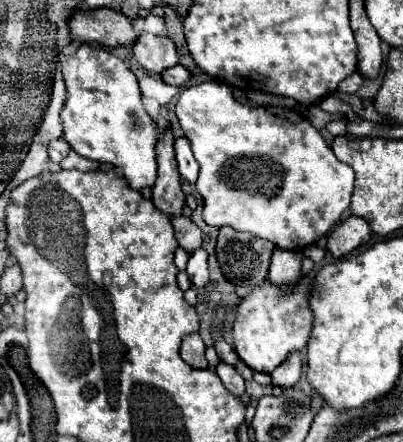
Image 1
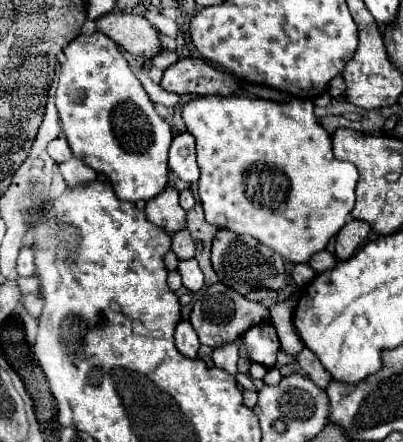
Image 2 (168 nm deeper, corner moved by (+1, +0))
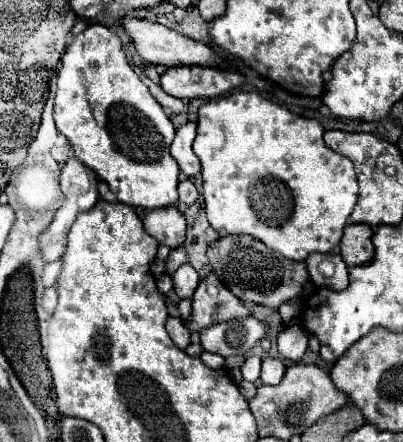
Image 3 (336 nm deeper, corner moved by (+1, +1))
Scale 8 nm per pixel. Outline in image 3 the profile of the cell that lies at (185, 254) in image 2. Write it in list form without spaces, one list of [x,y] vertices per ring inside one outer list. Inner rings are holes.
[[[179,247],[179,249],[175,249],[175,251],[171,251],[169,253],[169,257],[167,257],[167,261],[165,261],[165,271],[169,273],[169,275],[173,275],[181,265],[185,265],[187,263],[187,253],[185,253],[185,249],[183,247]]]

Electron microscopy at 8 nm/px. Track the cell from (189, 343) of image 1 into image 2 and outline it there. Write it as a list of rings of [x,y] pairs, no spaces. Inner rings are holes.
[[[183,320],[179,322],[177,330],[175,330],[175,346],[177,350],[187,356],[187,358],[197,358],[197,350],[199,350],[199,338],[197,338],[197,332],[193,330],[191,322]]]

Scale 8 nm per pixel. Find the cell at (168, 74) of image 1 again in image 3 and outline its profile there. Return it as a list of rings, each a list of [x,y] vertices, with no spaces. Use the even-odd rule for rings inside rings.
[[[171,67],[161,77],[165,93],[179,99],[215,99],[229,89],[239,87],[245,81],[243,75],[215,69],[215,67]]]

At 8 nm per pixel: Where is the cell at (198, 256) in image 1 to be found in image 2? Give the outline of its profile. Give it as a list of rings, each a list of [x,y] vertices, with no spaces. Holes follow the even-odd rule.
[[[189,258],[189,260],[181,260],[179,262],[179,274],[181,274],[181,278],[183,278],[183,286],[185,288],[189,288],[189,292],[199,292],[201,288],[203,288],[203,272],[201,272],[201,268],[199,268],[199,264],[197,264],[197,260],[195,258]]]

